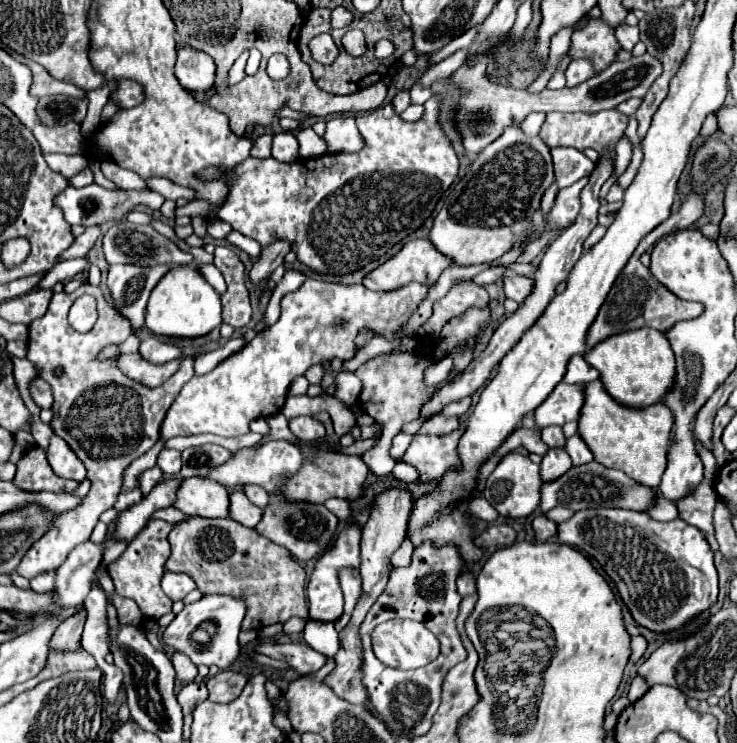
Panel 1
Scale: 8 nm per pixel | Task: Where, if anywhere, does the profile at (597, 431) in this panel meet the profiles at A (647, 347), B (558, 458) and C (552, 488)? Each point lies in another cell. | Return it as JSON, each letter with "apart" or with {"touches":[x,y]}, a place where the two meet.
{"A":{"touches":[625,405]},"B":"apart","C":{"touches":[625,475]}}

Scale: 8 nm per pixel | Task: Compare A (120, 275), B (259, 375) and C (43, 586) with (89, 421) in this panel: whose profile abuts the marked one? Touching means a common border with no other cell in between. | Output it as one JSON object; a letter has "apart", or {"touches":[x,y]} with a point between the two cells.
{"A":{"touches":[123,316]},"B":{"touches":[157,438]},"C":{"touches":[41,574]}}

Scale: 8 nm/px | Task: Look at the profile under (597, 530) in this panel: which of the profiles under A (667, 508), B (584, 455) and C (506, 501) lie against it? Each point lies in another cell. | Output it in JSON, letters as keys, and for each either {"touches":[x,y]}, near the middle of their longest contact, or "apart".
{"A":{"touches":[660,520]},"B":"apart","C":"apart"}

